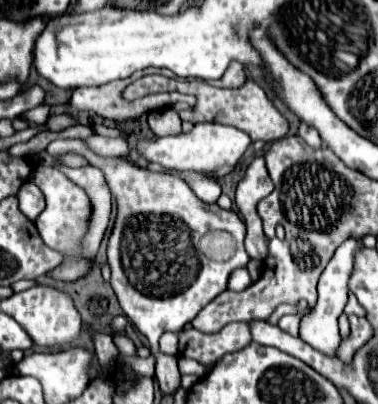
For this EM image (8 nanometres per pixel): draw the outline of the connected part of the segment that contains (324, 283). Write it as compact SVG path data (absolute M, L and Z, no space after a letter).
M345 240L339 250L333 254L333 258L329 260L327 268L323 270L321 278L319 278L319 300L317 304L301 318L301 324L299 324L299 338L305 340L309 346L329 354L329 356L335 356L335 348L339 346L341 342L341 336L339 336L339 328L337 328L337 318L343 314L343 308L347 304L347 294L349 294L349 288L347 288L347 282L349 282L349 274L351 274L351 264L353 264L353 254L355 250L361 246L359 240Z

